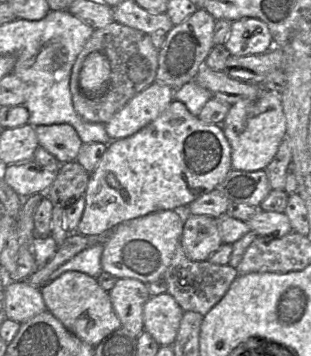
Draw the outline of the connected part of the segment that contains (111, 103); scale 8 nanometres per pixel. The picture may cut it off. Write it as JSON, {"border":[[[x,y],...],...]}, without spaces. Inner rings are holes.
{"border":[[[113,22],[95,29],[82,51],[77,56],[71,71],[70,92],[77,114],[90,123],[106,124],[134,96],[156,81],[159,51],[154,47],[150,35],[129,26]],[[92,52],[104,54],[110,63],[111,77],[107,92],[98,99],[85,97],[79,87],[79,75],[86,57]]]}

